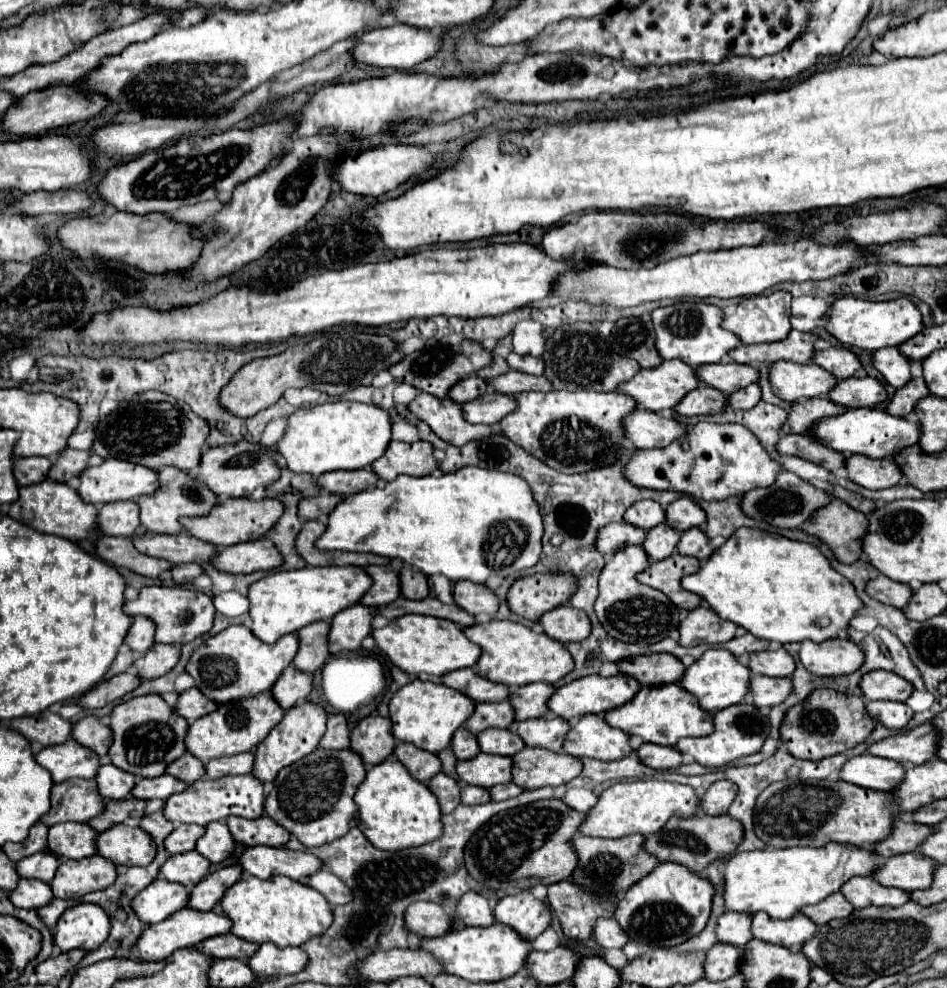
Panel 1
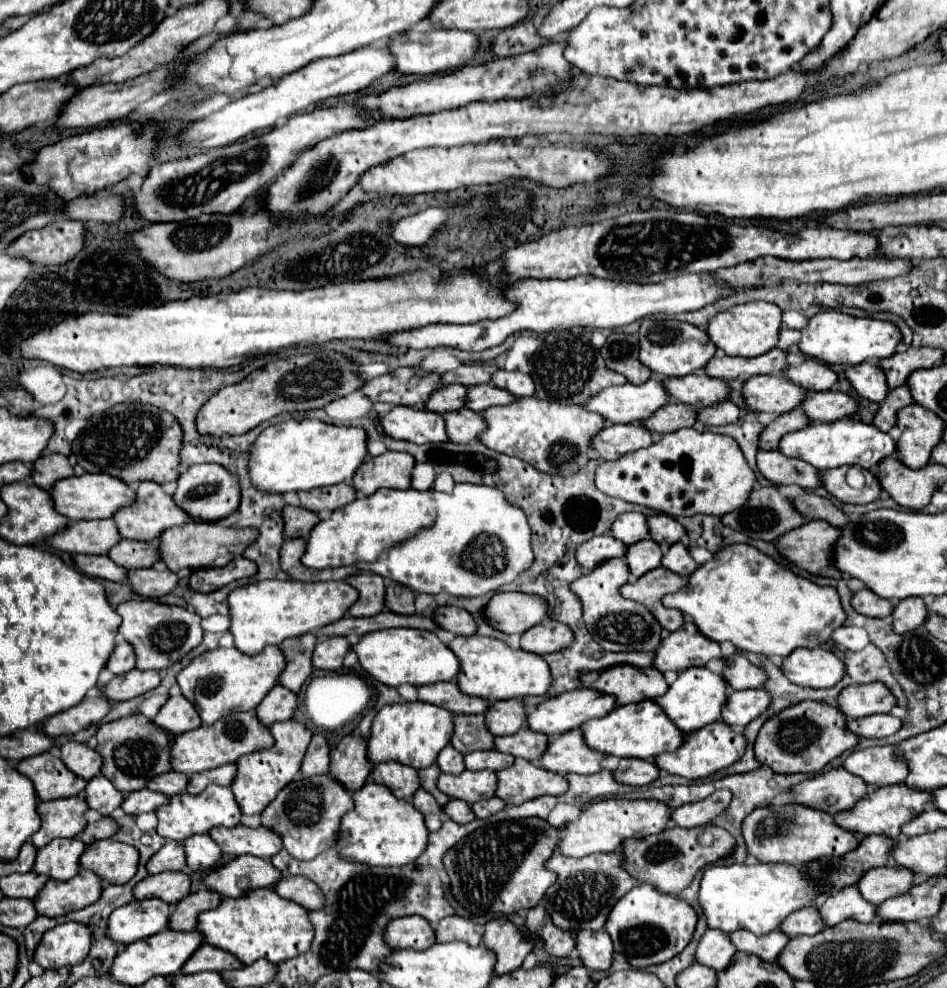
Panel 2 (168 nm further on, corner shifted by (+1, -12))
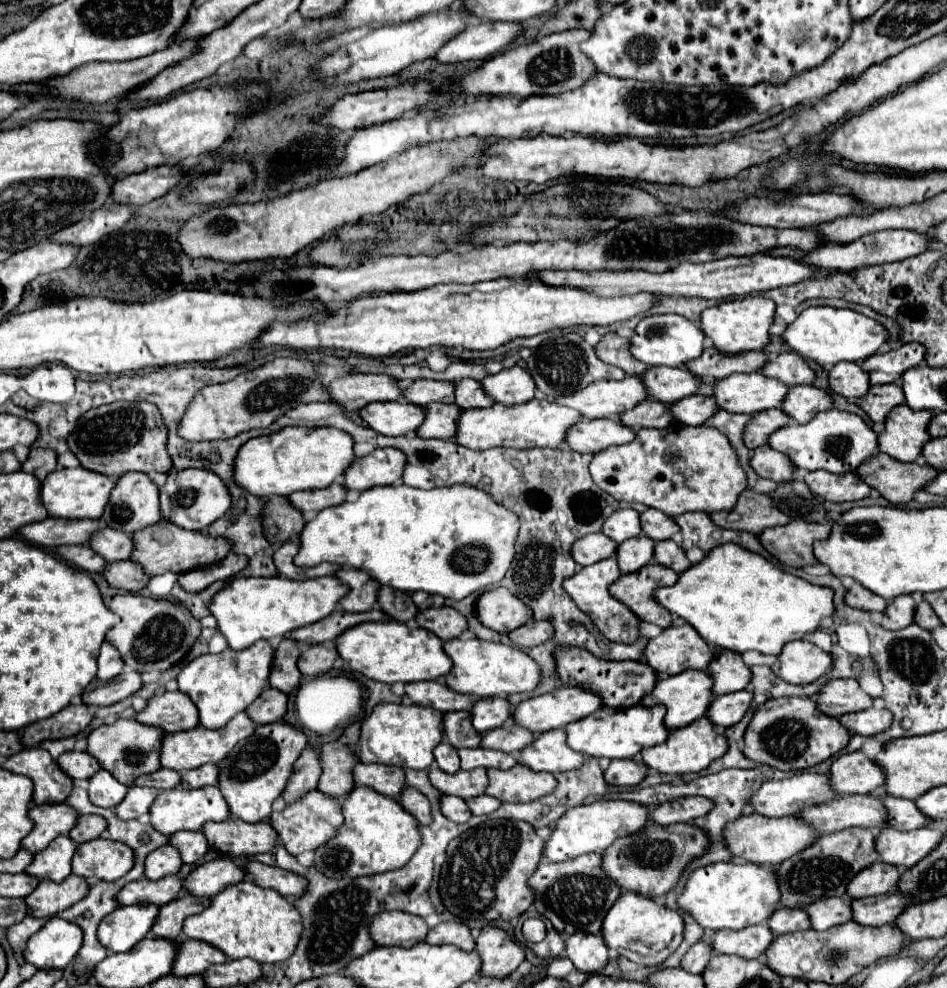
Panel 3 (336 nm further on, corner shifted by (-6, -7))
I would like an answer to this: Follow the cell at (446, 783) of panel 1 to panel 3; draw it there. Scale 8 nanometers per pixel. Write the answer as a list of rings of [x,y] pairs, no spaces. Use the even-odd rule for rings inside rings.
[[[404,787],[402,793],[400,793],[398,803],[410,815],[414,815],[420,825],[428,825],[428,821],[432,821],[432,817],[430,817],[430,803],[428,803],[428,799],[420,791],[416,791],[412,787]]]

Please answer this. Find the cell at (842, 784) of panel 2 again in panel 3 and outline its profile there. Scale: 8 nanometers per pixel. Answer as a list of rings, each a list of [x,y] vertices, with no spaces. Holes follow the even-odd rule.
[[[798,773],[782,781],[764,781],[764,785],[748,799],[748,803],[754,807],[754,813],[760,813],[764,817],[786,817],[786,815],[796,815],[800,809],[830,801],[830,799],[836,799],[836,797],[828,793],[828,781],[824,781],[822,773]]]

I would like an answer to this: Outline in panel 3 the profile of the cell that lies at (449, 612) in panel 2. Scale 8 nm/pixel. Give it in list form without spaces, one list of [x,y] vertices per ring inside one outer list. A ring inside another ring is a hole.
[[[430,607],[416,615],[416,623],[426,631],[436,633],[442,641],[456,639],[466,629],[466,617],[454,607]]]

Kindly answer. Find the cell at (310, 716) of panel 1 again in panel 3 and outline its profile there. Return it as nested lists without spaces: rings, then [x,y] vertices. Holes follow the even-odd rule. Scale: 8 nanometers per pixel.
[[[282,721],[270,725],[258,725],[254,733],[240,741],[226,759],[218,763],[218,787],[224,795],[230,815],[246,823],[258,823],[270,815],[274,799],[284,791],[292,765],[306,747],[306,735]]]

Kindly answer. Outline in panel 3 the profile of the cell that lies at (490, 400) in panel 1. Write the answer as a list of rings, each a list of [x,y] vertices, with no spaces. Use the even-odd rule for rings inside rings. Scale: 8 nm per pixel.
[[[430,403],[424,407],[424,421],[414,431],[418,437],[424,439],[452,439],[456,431],[456,417],[462,409],[458,405],[444,405],[444,403]]]

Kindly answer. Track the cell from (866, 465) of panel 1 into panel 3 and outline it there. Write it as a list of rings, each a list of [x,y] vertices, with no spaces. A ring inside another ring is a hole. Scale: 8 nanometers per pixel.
[[[808,473],[804,477],[804,483],[808,485],[810,493],[816,497],[822,497],[832,503],[842,503],[842,501],[858,501],[868,497],[872,491],[864,481],[860,481],[854,473],[844,473],[844,475],[834,475],[834,473]]]

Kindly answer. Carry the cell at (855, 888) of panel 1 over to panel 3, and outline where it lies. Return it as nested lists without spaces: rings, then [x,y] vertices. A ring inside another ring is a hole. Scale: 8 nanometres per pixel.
[[[828,897],[814,901],[806,907],[806,913],[810,917],[810,929],[814,931],[826,931],[834,925],[842,925],[852,919],[848,913],[848,897]]]

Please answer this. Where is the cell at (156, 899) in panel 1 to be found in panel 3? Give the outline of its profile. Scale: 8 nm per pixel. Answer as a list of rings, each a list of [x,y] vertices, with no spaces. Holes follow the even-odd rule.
[[[156,905],[116,907],[100,921],[98,941],[110,953],[124,953],[146,937],[158,915]]]

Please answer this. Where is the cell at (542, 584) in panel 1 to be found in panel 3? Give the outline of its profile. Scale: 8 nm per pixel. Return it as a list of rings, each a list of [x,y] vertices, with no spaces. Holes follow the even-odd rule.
[[[504,587],[488,589],[478,597],[476,617],[484,627],[498,633],[508,633],[530,619],[524,603],[512,597],[512,593],[508,593],[508,589]]]

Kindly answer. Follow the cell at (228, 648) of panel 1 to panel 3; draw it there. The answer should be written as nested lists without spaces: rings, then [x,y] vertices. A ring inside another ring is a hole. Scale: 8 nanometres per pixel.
[[[256,641],[252,647],[242,651],[226,649],[218,655],[200,655],[190,661],[176,677],[178,689],[186,693],[200,713],[200,725],[206,729],[220,729],[230,717],[244,711],[268,685],[268,675],[272,667],[272,653],[268,641]]]

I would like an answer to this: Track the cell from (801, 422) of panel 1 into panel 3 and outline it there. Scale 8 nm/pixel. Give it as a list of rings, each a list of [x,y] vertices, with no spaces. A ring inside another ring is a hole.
[[[766,409],[766,411],[760,411],[760,413],[752,415],[752,419],[744,427],[744,443],[746,443],[746,447],[756,449],[760,445],[766,445],[768,437],[776,429],[784,427],[786,423],[788,423],[788,417],[780,409]]]

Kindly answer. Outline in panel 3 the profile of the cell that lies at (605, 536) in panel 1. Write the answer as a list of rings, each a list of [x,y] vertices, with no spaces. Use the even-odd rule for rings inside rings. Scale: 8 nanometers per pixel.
[[[590,533],[586,537],[580,537],[572,543],[572,559],[578,565],[592,565],[600,559],[608,559],[612,557],[616,551],[616,543],[608,537],[604,537],[602,533]]]

